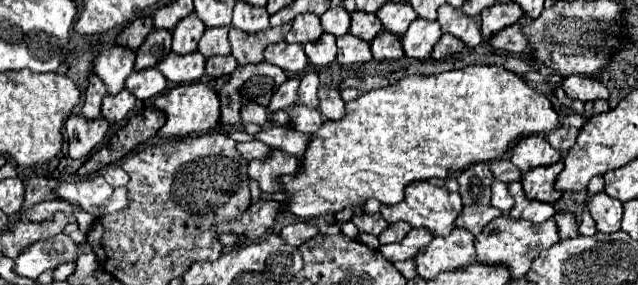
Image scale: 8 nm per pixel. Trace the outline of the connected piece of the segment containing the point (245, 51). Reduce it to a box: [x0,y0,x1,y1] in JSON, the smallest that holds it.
[230,23,292,65]

